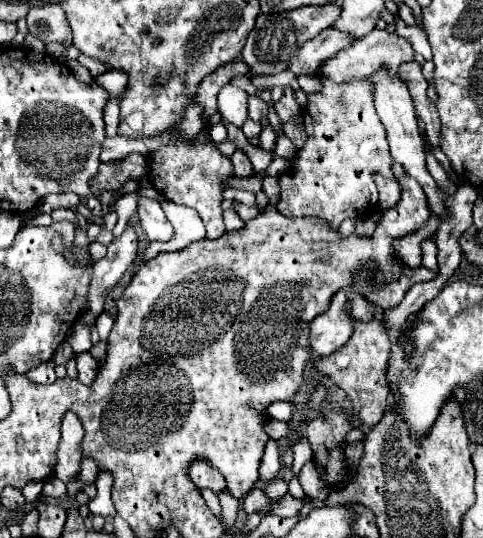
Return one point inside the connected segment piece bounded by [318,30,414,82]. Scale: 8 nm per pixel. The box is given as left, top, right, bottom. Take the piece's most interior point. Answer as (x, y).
(380, 49)

